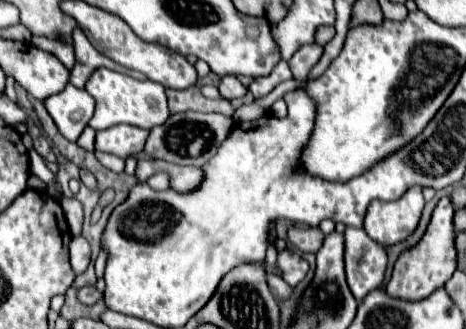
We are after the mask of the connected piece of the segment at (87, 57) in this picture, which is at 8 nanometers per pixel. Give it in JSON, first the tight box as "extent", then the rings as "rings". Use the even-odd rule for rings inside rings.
{"extent":[70,28,120,88],"rings":[[[74,28],[72,32],[72,40],[74,40],[74,52],[76,52],[76,64],[70,70],[70,84],[74,84],[76,88],[84,88],[88,76],[104,66],[104,68],[112,68],[112,70],[120,70],[120,66],[116,66],[116,62],[112,62],[110,58],[106,58],[104,54],[100,54],[84,36],[84,32],[80,28]]]}

